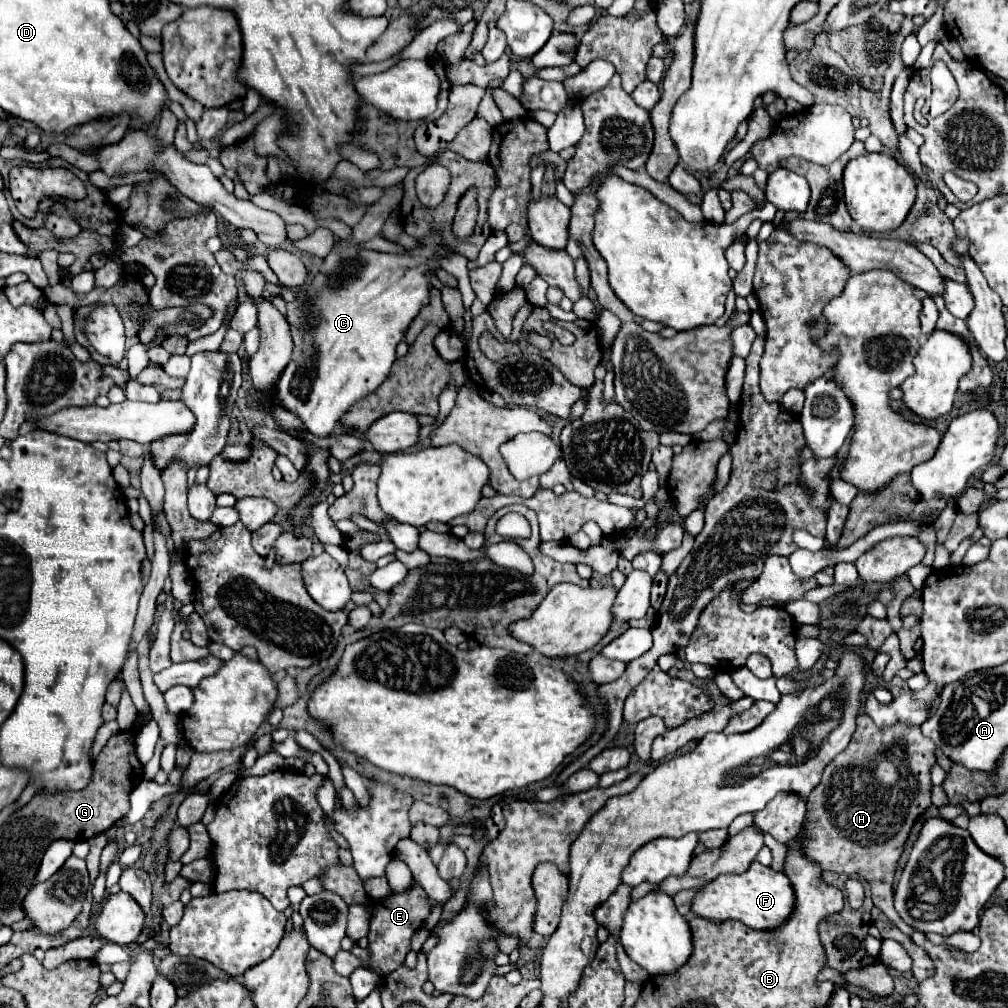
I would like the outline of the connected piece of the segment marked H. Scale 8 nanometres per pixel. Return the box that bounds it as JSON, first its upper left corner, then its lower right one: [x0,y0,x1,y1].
[804,712,936,934]

